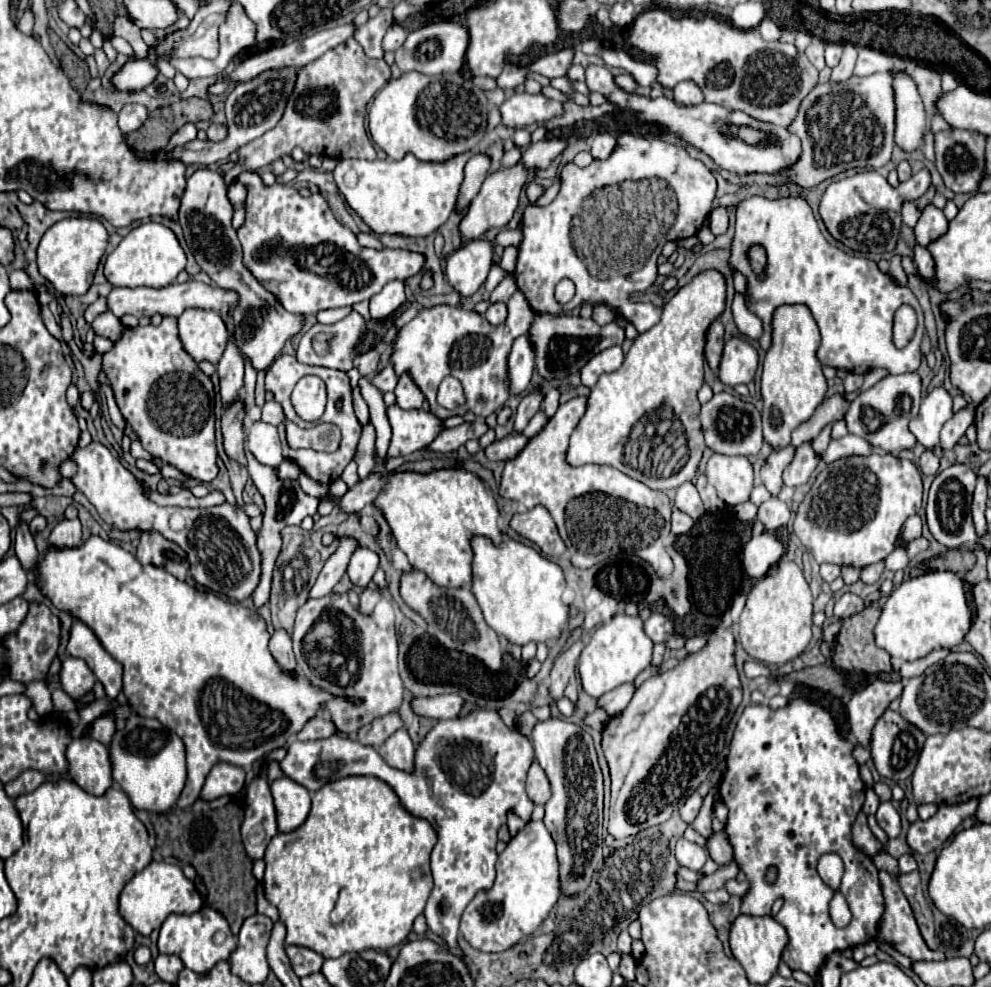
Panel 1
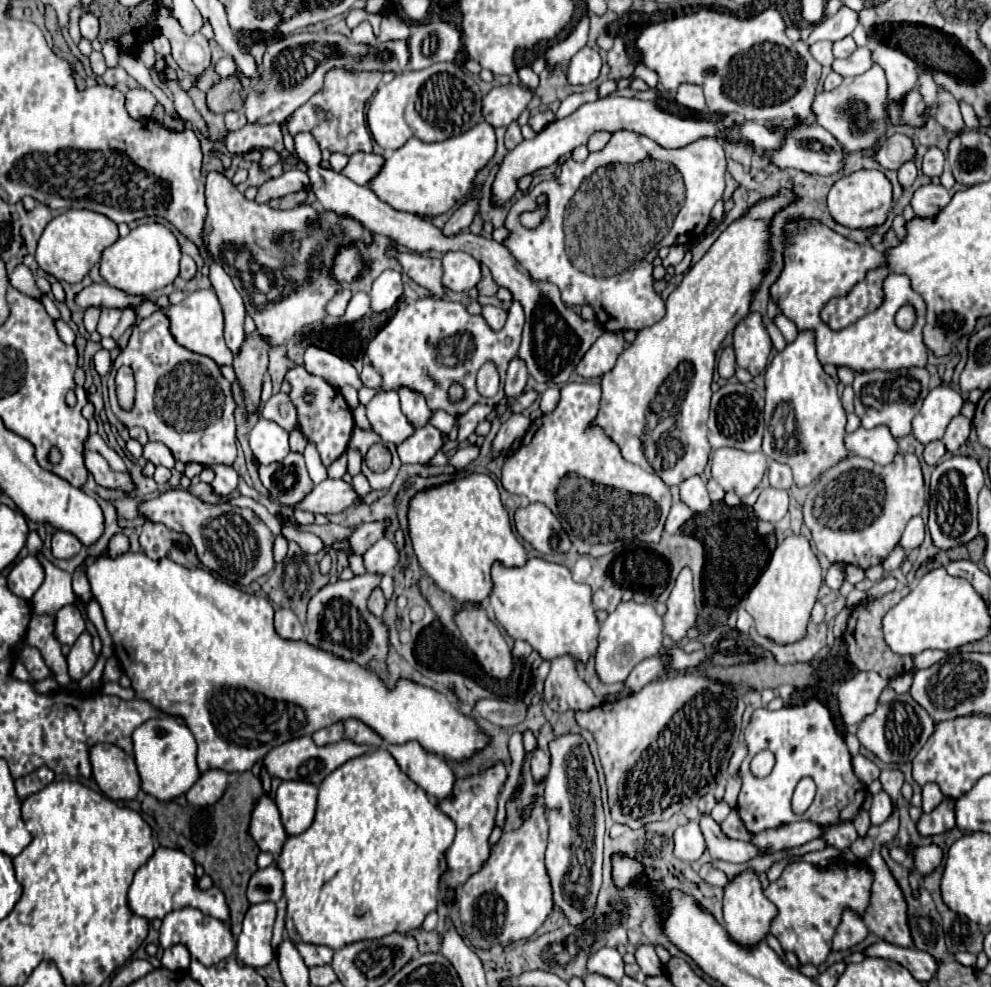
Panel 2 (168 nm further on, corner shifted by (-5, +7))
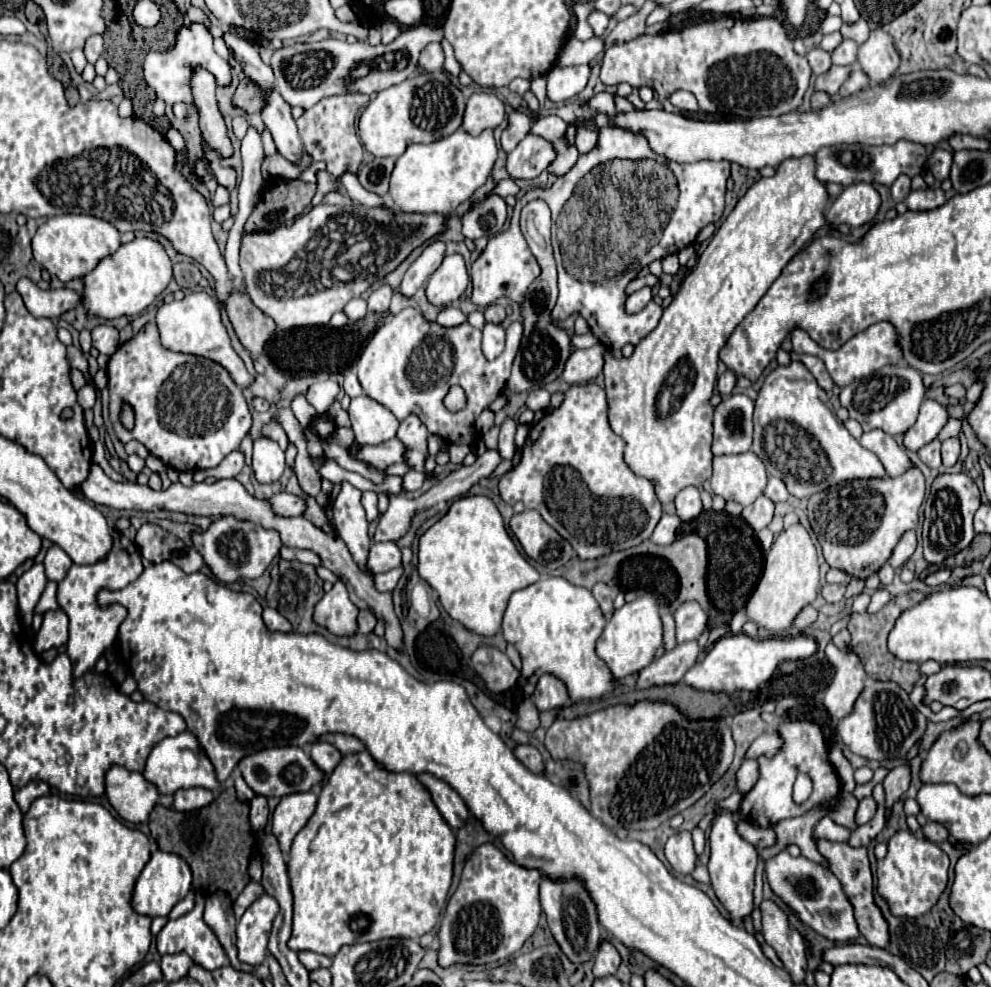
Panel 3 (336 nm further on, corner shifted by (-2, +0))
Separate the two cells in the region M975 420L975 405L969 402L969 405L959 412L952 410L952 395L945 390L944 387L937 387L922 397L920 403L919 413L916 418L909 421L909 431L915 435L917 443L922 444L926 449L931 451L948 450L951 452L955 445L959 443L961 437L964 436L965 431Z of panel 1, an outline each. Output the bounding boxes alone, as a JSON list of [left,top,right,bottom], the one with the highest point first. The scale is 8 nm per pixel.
[[909,387,953,451],[939,402,975,452]]

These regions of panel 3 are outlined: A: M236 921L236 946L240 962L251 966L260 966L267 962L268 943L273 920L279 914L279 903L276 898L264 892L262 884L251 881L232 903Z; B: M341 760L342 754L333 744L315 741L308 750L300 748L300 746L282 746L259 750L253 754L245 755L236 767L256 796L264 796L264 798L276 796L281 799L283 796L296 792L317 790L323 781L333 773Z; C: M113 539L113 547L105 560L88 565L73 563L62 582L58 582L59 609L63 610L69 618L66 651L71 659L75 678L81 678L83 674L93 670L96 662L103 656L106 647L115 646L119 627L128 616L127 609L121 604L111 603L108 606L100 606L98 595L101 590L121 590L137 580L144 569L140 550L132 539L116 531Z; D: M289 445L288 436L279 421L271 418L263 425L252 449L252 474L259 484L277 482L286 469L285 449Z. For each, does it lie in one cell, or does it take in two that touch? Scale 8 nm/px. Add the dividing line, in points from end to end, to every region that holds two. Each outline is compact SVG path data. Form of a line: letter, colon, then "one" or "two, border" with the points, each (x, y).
A: two, border (263, 893), (244, 910), (237, 920)
B: two, border (308, 750), (310, 759), (324, 779)
C: one
D: two, border (259, 437), (264, 436), (272, 439), (283, 451)

